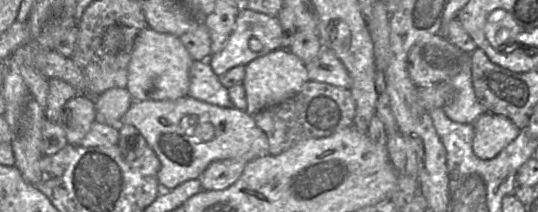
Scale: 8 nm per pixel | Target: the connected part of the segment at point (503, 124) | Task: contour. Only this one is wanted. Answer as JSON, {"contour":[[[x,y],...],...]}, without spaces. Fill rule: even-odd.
{"contour":[[[491,113],[482,114],[472,125],[474,127],[472,150],[474,155],[482,160],[495,157],[520,132],[509,119]]]}

